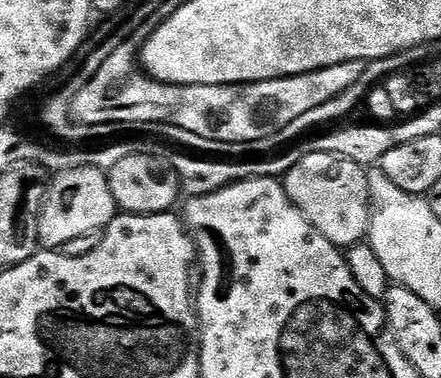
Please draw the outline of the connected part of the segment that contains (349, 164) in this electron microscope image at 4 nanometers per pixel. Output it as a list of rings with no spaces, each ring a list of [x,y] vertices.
[[[330,152],[305,154],[294,168],[282,178],[286,196],[296,205],[296,210],[330,240],[341,248],[359,246],[368,237],[370,212],[368,202],[368,176],[365,167]]]

